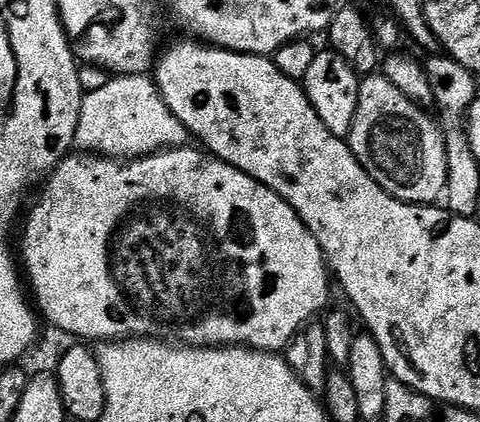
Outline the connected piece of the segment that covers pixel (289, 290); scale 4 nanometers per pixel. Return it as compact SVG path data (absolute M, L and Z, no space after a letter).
M170 147L167 151L156 151L154 155L133 157L128 161L92 153L70 153L53 170L40 188L42 191L37 204L30 209L29 216L28 211L24 216L25 236L21 239L21 247L19 243L19 263L27 276L36 310L44 322L46 319L51 326L69 335L78 335L81 341L116 341L136 337L172 341L187 347L249 347L253 351L281 353L306 323L316 320L330 306L331 272L325 253L295 209L247 173L194 147Z

